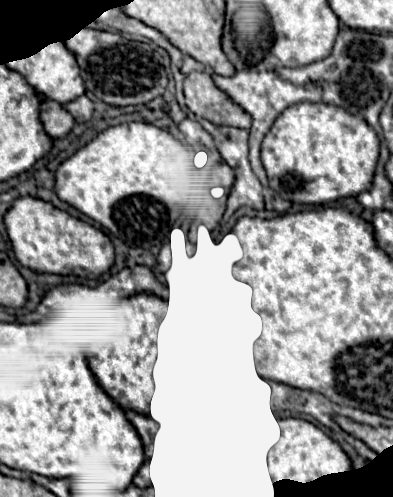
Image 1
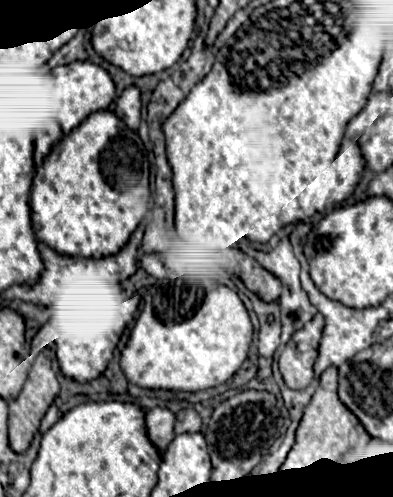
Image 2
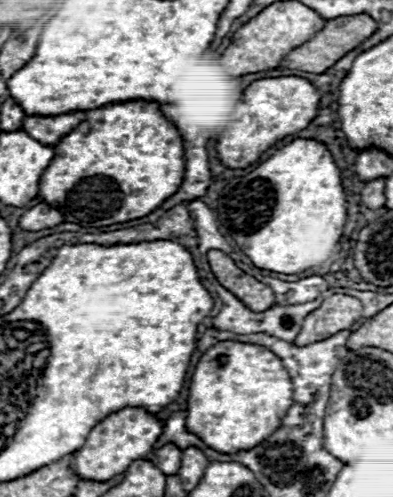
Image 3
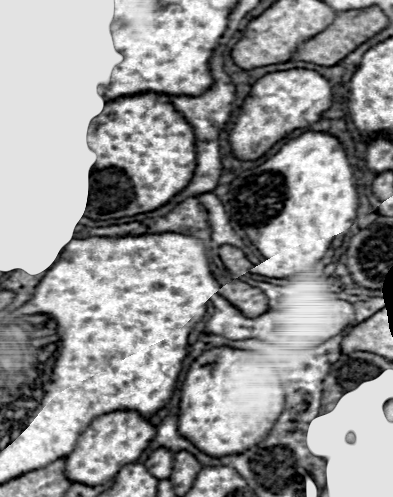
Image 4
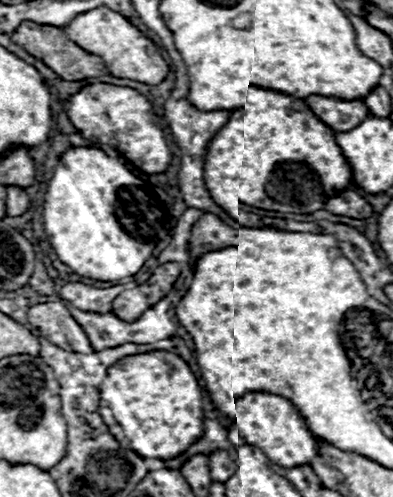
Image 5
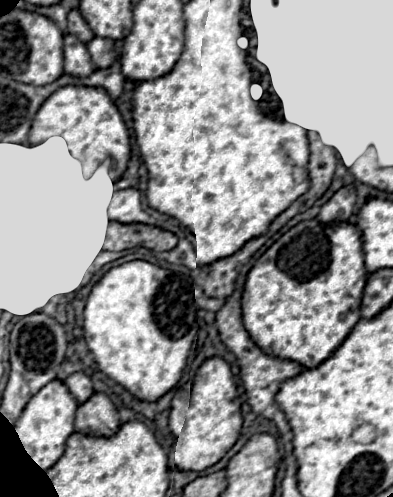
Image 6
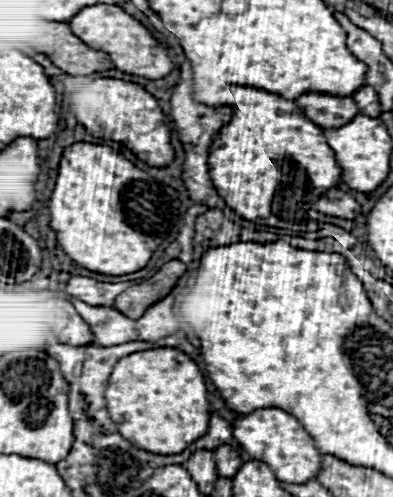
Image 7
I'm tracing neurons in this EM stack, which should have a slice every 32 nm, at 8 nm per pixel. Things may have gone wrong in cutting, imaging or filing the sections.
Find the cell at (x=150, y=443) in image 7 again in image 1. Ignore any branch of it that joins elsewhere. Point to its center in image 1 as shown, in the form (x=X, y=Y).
(x=316, y=153)

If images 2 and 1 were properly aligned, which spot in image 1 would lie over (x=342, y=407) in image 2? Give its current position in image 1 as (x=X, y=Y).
(x=216, y=34)

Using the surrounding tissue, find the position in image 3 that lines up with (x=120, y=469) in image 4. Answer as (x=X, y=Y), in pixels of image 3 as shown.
(x=129, y=463)

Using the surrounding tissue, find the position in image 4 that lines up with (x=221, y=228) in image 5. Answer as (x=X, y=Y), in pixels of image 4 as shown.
(x=180, y=212)

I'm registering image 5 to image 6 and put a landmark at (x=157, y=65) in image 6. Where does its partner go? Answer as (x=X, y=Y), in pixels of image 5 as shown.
(x=258, y=402)

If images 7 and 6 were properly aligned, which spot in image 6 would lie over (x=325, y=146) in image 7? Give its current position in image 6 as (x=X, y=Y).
(x=360, y=263)

